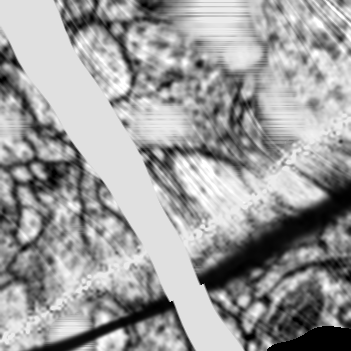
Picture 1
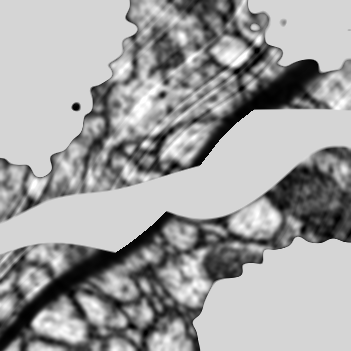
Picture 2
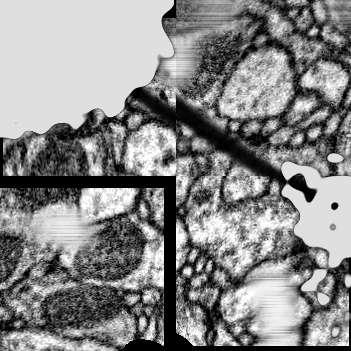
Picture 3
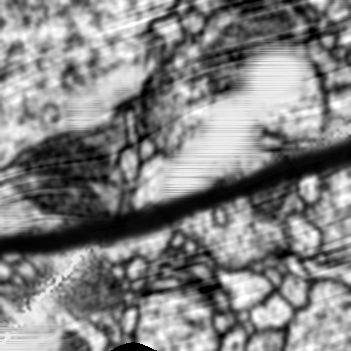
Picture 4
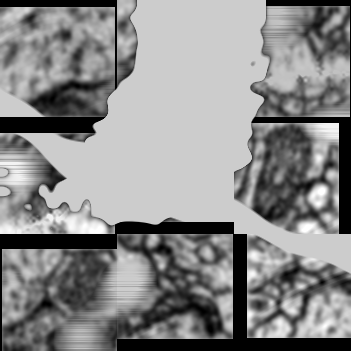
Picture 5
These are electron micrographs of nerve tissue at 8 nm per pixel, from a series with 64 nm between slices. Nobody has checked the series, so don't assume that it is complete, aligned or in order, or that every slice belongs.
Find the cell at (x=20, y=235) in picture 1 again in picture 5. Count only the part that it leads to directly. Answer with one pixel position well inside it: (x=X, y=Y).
(x=317, y=199)

